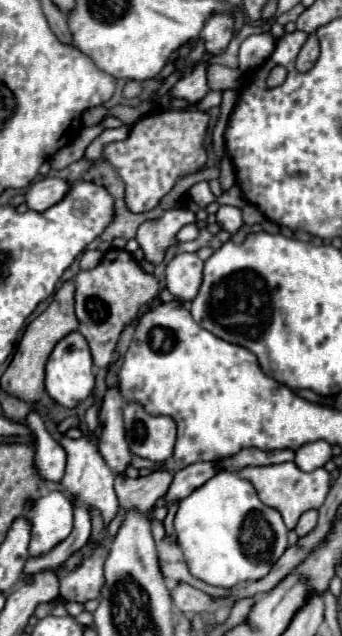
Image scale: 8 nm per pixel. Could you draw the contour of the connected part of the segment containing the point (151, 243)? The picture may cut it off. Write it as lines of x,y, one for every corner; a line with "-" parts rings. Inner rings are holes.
189,209
179,211
179,213
170,212
170,214
142,224
137,231
135,239
138,240
140,248
144,250
146,260
150,260
152,264
162,262
166,250
176,242
174,238
182,226
196,222
195,213

